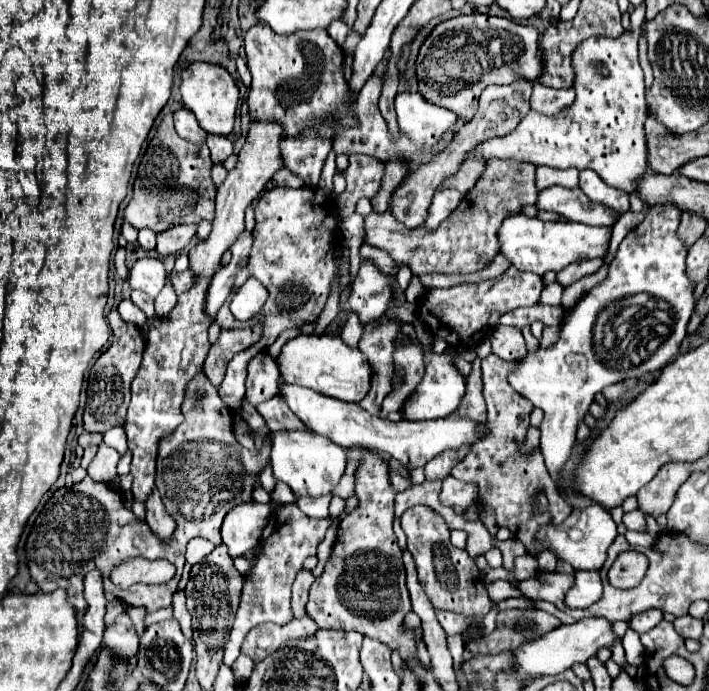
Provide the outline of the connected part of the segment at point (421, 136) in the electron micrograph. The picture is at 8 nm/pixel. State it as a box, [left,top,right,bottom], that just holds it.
[396,93,460,149]

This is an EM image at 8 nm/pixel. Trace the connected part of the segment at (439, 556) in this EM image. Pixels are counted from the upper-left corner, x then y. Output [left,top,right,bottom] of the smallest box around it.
[402,507,492,639]

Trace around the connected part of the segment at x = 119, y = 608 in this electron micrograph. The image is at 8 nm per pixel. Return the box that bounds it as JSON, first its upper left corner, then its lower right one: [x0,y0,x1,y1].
[104,600,124,625]

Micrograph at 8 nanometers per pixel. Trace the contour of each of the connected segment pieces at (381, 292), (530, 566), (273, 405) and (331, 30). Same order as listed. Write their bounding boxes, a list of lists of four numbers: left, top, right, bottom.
[[338,261,396,331],[510,553,538,581],[256,395,306,431],[327,20,350,47]]

